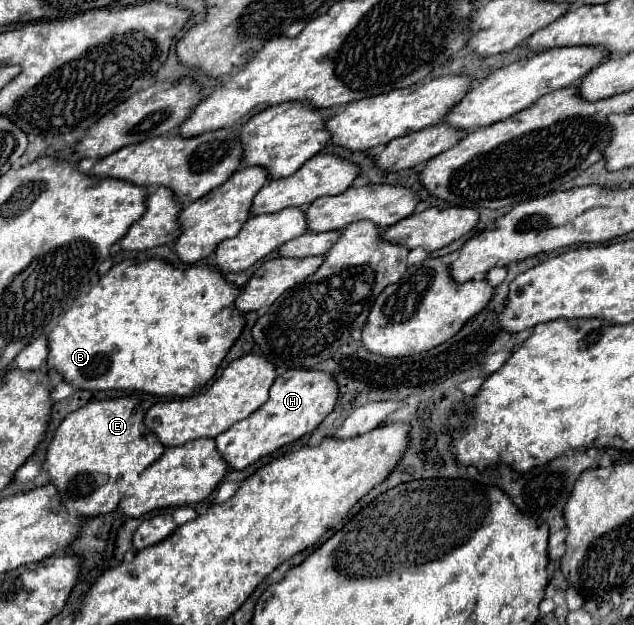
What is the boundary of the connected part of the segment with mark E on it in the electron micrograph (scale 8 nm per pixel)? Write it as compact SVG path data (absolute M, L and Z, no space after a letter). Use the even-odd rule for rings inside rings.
M122 396L86 404L56 428L46 448L44 468L68 512L94 518L112 512L126 484L160 458L164 448L144 426L144 404L138 396Z

